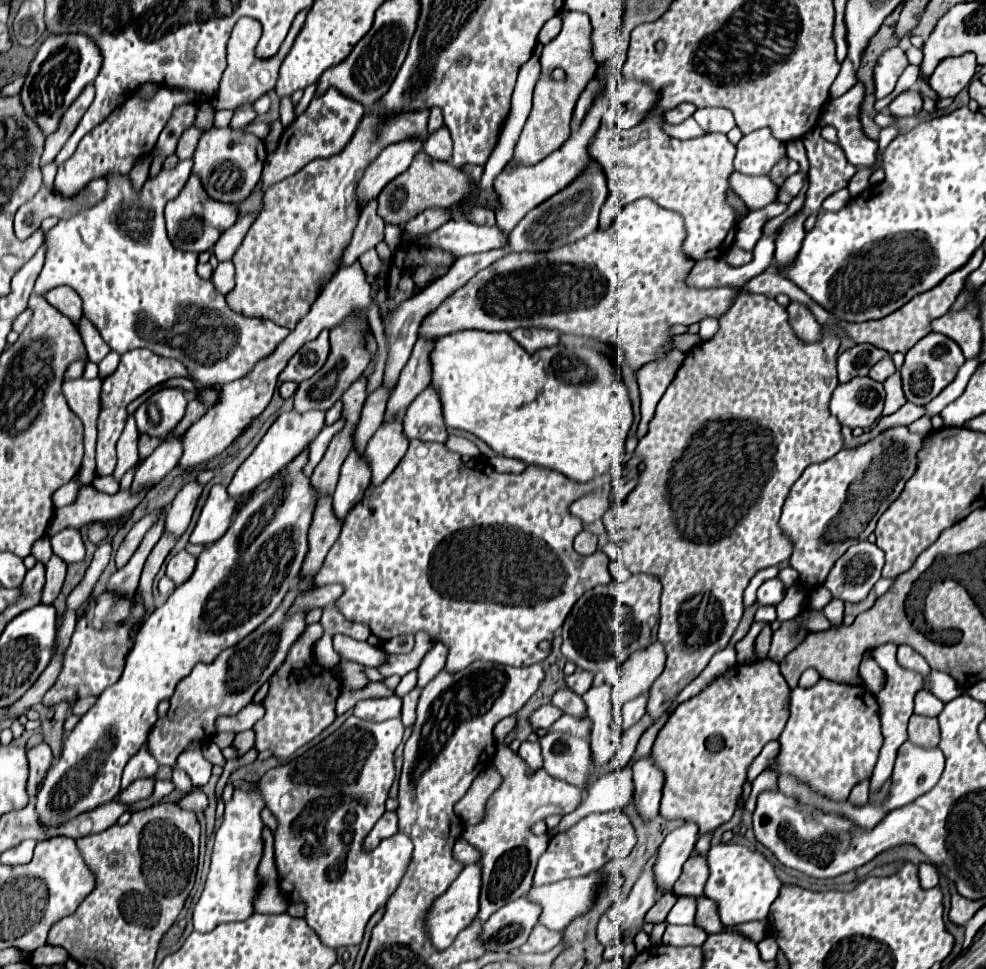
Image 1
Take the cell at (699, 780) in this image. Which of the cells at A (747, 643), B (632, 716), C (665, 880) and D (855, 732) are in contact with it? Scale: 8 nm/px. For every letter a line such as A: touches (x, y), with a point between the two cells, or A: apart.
A: touches (746, 663)
B: apart
C: touches (696, 824)
D: touches (788, 714)

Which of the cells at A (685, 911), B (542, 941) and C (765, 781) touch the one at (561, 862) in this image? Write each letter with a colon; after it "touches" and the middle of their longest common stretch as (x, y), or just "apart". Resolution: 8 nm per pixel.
A: apart
B: apart
C: apart

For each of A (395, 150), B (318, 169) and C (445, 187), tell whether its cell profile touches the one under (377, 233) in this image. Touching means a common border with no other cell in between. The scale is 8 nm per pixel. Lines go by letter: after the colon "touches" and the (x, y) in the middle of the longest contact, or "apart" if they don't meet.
A: touches (368, 202)
B: touches (351, 237)
C: touches (379, 213)

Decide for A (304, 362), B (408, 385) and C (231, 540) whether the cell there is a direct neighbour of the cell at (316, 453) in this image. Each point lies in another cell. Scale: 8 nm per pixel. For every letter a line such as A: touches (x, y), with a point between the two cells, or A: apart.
A: apart
B: apart
C: touches (304, 465)

